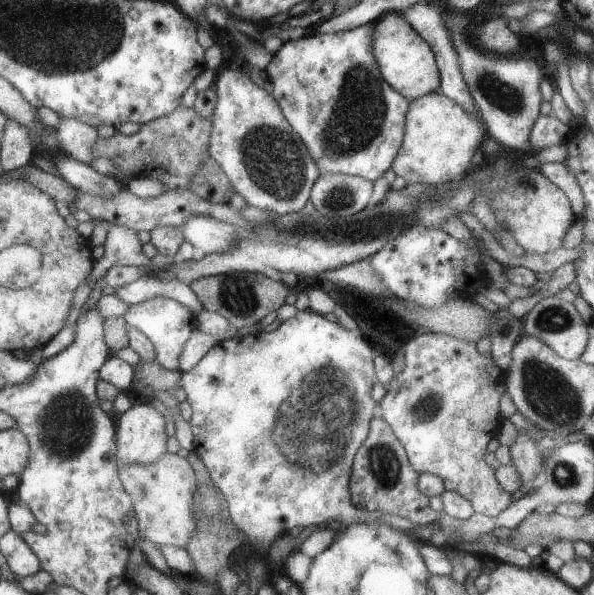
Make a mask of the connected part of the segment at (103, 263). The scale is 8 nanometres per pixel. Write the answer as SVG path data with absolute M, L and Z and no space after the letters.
M112 225L103 243L103 255L93 260L92 273L100 275L111 266L150 266L150 260L141 247L134 230Z

